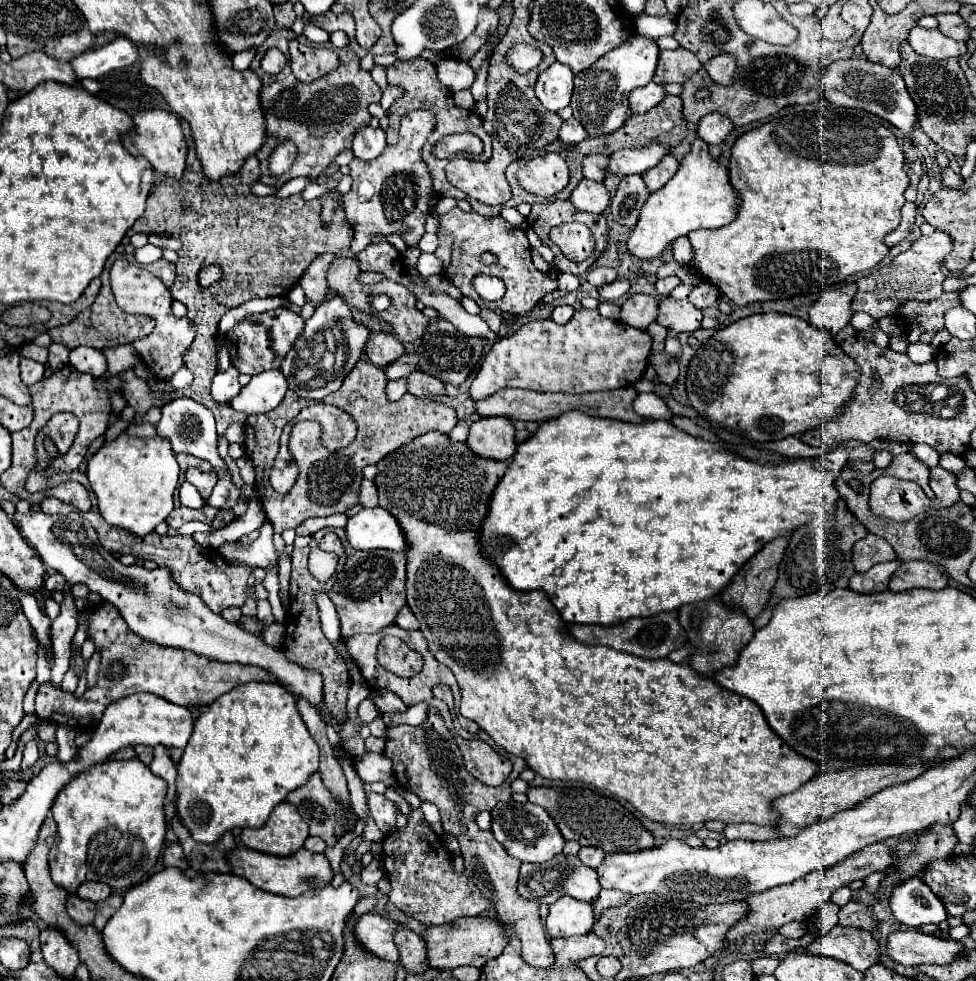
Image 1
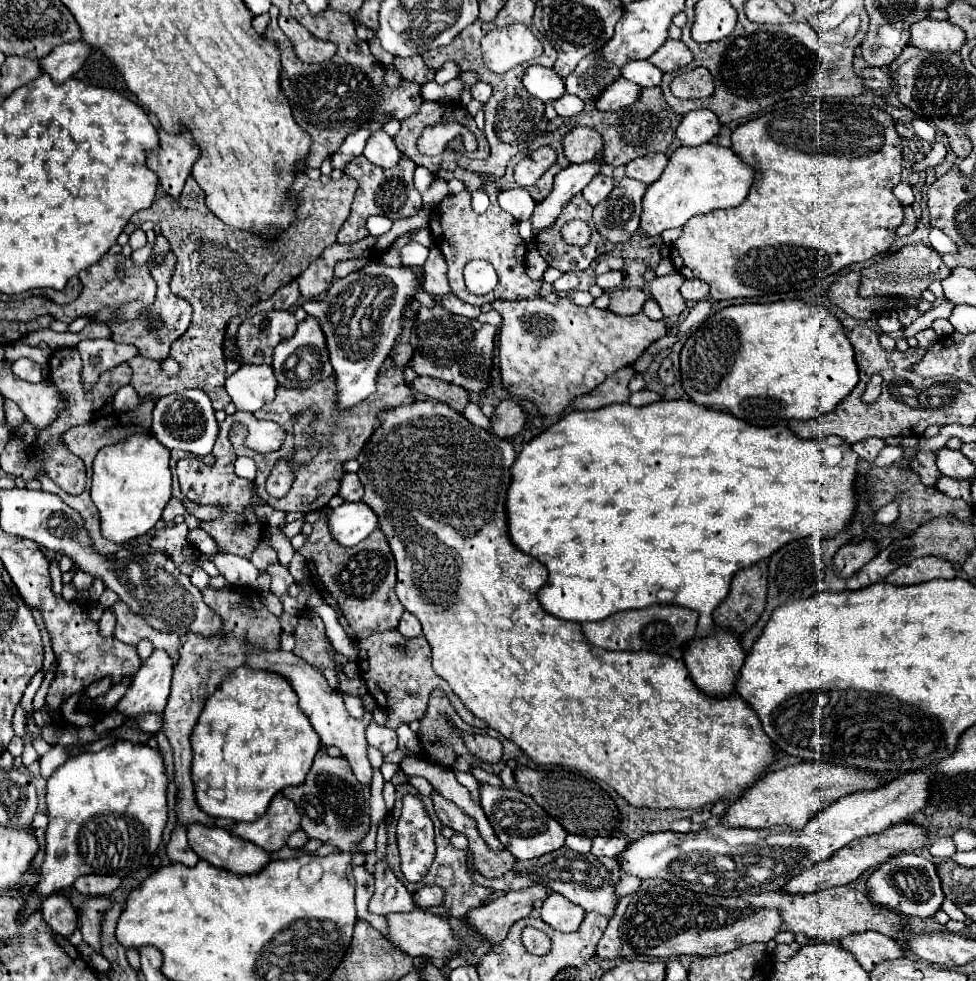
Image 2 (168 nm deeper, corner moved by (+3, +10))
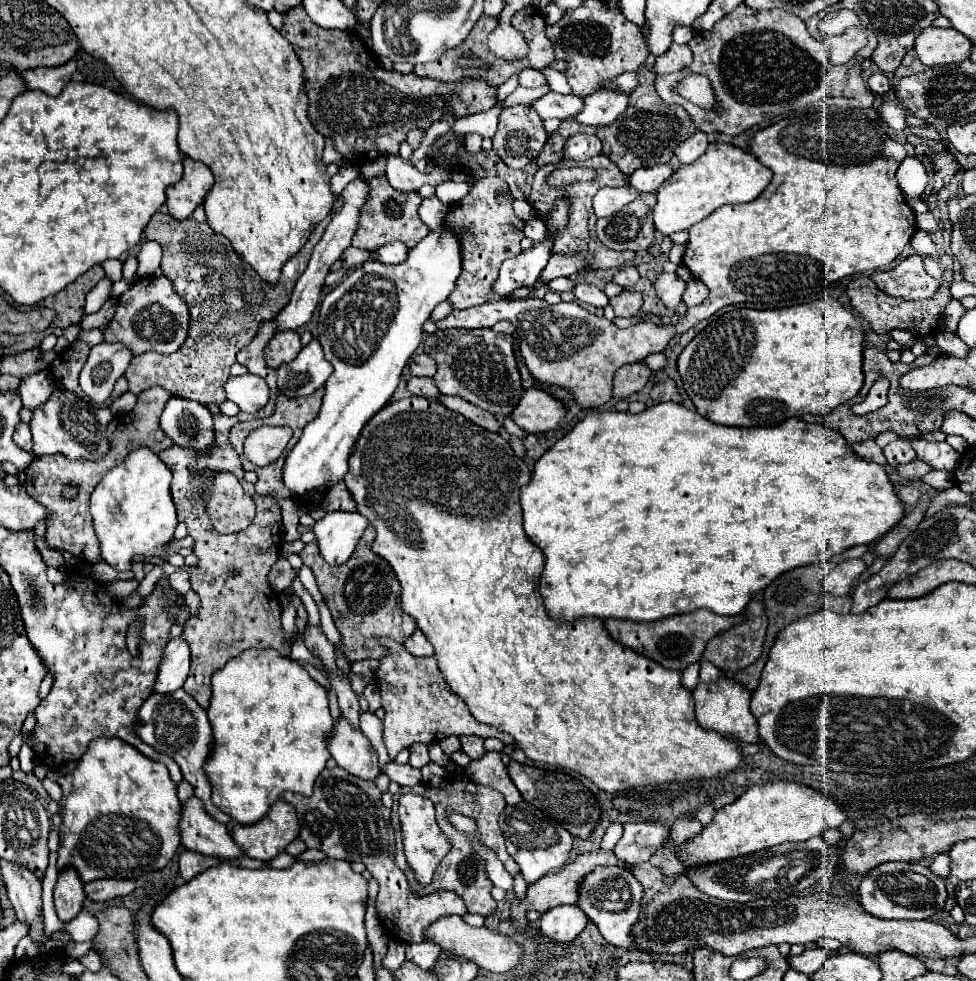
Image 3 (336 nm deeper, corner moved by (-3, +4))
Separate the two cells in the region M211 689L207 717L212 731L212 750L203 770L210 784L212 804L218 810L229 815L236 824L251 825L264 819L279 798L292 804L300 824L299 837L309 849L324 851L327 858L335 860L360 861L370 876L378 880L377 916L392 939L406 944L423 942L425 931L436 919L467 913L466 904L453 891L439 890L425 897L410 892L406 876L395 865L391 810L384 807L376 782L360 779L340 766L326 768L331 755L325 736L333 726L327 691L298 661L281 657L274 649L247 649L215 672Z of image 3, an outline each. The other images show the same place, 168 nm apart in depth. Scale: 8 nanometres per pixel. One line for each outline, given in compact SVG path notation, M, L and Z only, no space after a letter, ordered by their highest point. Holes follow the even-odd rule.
M247 649L232 658L211 679L207 717L212 731L212 750L203 770L211 788L211 801L236 824L257 823L285 792L309 796L331 755L325 736L333 726L325 687L317 683L298 661L281 657L274 649Z
M340 766L325 768L316 779L312 795L285 792L281 798L293 805L300 824L299 837L309 849L324 851L327 858L335 860L360 861L370 876L378 880L377 916L392 939L400 939L406 944L423 942L425 931L436 919L467 913L466 904L453 891L439 890L425 897L410 892L406 876L394 861L391 810L384 807L375 781L360 779Z

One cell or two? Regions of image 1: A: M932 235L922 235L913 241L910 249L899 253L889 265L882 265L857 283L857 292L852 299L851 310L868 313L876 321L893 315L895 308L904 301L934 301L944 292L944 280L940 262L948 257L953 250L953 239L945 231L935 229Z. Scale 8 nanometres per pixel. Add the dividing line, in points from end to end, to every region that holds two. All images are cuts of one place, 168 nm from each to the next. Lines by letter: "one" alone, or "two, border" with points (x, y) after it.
A: one

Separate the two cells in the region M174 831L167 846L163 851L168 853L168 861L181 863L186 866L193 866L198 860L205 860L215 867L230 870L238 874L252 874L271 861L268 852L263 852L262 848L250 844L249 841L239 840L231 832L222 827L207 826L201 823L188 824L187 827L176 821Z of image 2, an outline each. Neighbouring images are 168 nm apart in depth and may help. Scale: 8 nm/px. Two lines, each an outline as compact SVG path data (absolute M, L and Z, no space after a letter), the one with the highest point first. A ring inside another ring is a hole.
M177 820L175 826L169 843L163 847L163 851L168 853L168 857L170 857L168 861L193 866L200 860L200 857L198 857L198 854L195 853L188 844L185 825Z
M188 824L187 841L200 860L238 874L252 874L271 861L268 852L239 840L222 827Z

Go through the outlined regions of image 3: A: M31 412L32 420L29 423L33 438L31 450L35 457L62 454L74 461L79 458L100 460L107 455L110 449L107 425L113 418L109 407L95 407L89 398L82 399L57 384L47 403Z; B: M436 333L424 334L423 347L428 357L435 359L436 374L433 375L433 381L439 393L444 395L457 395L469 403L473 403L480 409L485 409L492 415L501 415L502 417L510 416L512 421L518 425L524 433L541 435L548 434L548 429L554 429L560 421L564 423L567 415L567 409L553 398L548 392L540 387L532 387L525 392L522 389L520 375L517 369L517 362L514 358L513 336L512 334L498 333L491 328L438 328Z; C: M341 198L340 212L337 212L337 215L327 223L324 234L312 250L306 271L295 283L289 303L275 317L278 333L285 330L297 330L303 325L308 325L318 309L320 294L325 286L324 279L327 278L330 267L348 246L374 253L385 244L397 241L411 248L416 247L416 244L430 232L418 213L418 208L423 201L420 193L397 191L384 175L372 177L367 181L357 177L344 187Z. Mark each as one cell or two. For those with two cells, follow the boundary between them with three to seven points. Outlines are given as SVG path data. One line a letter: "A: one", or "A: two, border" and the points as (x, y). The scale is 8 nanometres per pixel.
A: one
B: two, border (523, 391), (517, 403), (510, 415)
C: two, border (367, 181), (366, 200), (358, 213), (358, 221), (354, 234), (351, 237), (351, 245)

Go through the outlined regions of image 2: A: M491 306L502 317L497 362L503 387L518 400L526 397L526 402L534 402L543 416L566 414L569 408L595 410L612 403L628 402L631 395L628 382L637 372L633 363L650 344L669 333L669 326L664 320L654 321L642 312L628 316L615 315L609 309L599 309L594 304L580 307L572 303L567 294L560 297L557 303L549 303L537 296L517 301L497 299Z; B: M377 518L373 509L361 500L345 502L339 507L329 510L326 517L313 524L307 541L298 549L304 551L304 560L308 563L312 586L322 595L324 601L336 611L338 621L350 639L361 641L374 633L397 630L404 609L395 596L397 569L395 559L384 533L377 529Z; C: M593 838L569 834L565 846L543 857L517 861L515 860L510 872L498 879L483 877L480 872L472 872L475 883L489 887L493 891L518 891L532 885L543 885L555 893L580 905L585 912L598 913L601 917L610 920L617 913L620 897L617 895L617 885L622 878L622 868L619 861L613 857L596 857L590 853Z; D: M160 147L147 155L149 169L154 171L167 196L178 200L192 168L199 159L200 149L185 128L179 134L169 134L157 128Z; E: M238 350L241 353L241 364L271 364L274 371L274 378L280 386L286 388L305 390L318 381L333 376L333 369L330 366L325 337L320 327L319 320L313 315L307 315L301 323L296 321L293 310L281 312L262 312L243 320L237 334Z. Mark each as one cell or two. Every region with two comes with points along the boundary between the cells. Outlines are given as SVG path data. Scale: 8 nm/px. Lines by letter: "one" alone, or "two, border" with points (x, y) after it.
A: two, border (632, 366), (626, 365), (612, 372), (589, 392), (579, 396), (570, 405), (571, 407)
B: two, border (325, 517), (324, 521), (330, 537), (336, 543), (344, 546), (356, 544), (376, 528)
C: two, border (565, 846), (568, 846), (580, 855), (586, 852), (589, 853)
D: one
E: two, border (299, 323), (290, 338), (284, 339), (273, 350), (271, 363)

